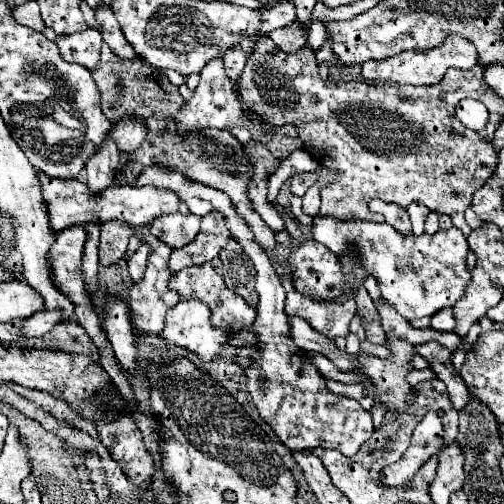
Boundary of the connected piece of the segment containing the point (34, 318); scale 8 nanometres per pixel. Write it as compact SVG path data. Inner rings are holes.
M59 311L37 312L23 320L23 334L27 338L42 337L61 321L61 317Z

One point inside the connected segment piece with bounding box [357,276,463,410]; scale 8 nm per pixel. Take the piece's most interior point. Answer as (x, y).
(389, 375)

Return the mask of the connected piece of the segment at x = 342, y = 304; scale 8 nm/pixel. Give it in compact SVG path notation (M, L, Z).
M289 290L285 300L285 314L307 320L313 330L327 338L345 338L349 334L349 322L355 316L355 300L313 302L297 290Z

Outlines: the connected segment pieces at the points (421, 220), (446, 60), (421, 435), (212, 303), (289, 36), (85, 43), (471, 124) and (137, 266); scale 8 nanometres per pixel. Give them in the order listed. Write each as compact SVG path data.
M411 202L411 204L407 206L407 212L409 212L409 218L411 218L411 222L413 222L413 234L415 234L415 236L423 234L423 224L425 224L425 218L427 218L427 214L429 214L429 208L423 206L421 202Z
M449 34L449 38L427 52L419 50L407 50L403 54L385 58L385 60L367 60L361 64L361 76L365 80L381 80L381 82L395 82L395 84L411 84L411 86L429 86L437 84L443 80L445 72L449 68L459 68L459 70L469 70L477 64L479 54L467 38L461 38L459 34Z
M427 412L415 426L411 444L405 454L391 466L381 470L379 482L383 486L405 486L417 474L417 470L435 456L443 446L443 424L435 412Z
M213 258L211 262L181 270L179 274L173 274L173 278L169 280L169 288L179 294L179 300L197 298L197 300L205 302L209 306L209 310L211 310L211 326L215 326L219 330L225 330L227 334L235 334L235 332L239 332L243 328L249 328L251 322L255 322L255 310L251 306L247 306L243 302L243 298L239 298L239 294L235 294L233 290L229 290L225 286L221 266L223 266L221 260Z
M295 20L291 22L289 26L285 28L279 28L279 30L273 30L271 34L271 40L283 50L283 52L297 52L299 48L303 48L307 44L307 34L303 32L301 24Z
M85 30L79 34L67 36L58 35L55 43L62 58L69 63L81 64L85 68L99 64L99 50L101 50L103 38L97 30Z
M461 100L457 104L457 118L467 126L467 128L473 128L473 130L481 130L485 128L487 124L487 118L489 118L489 112L487 108L477 102L477 100Z
M139 246L139 250L127 260L127 268L129 268L129 274L133 278L133 282L139 282L143 278L143 272L145 272L145 262L147 262L147 246Z

